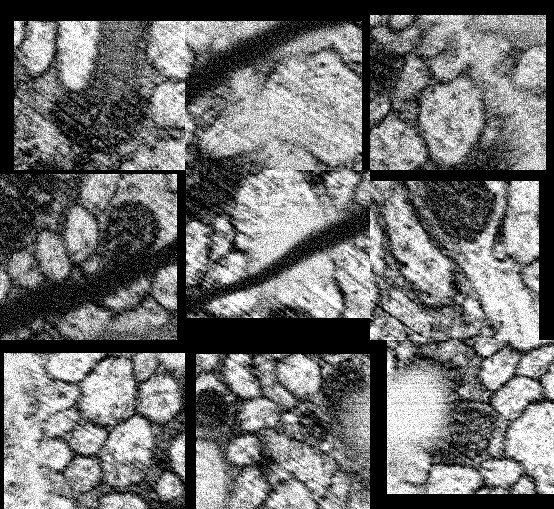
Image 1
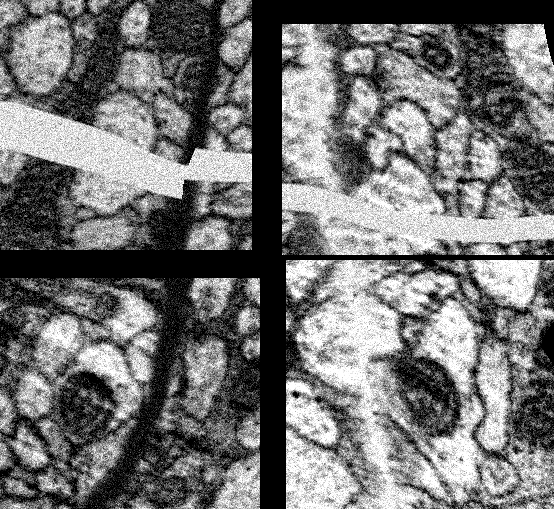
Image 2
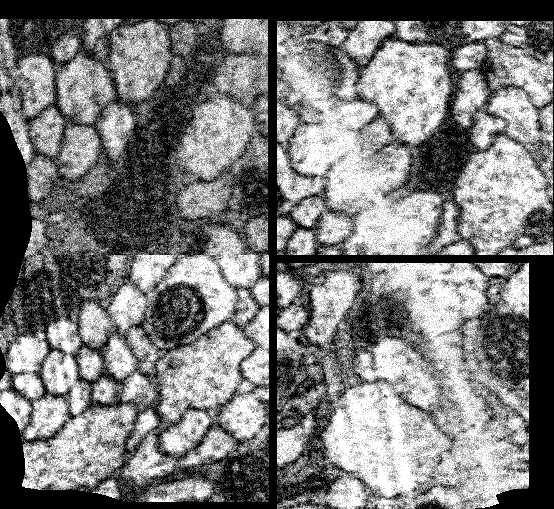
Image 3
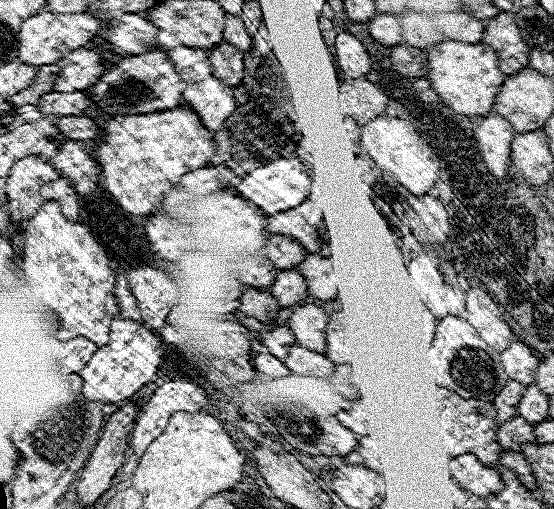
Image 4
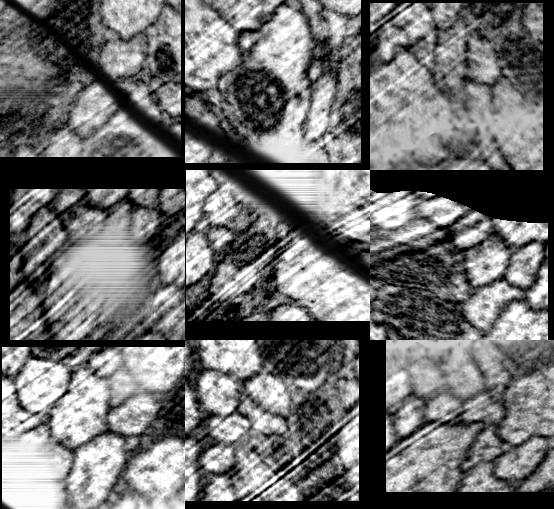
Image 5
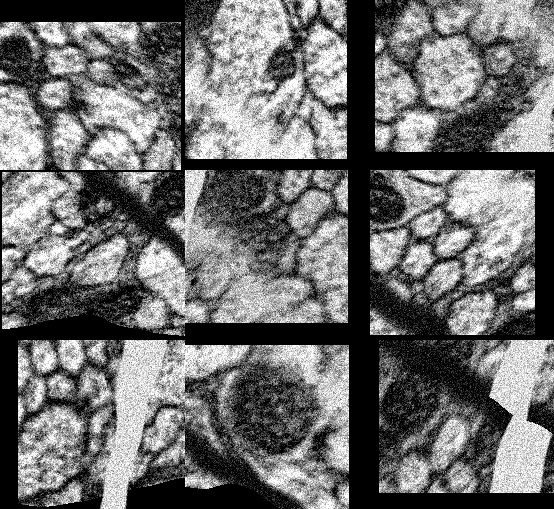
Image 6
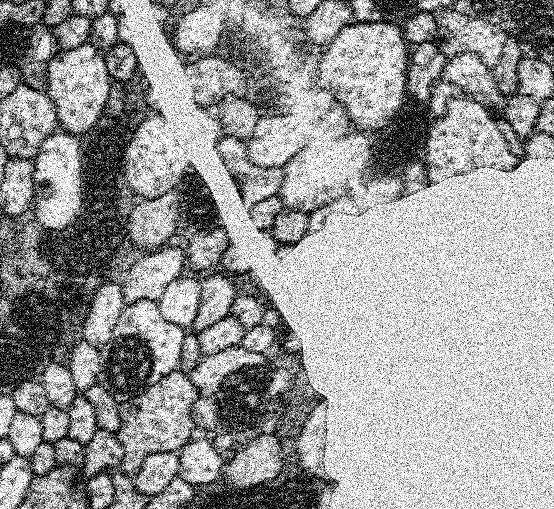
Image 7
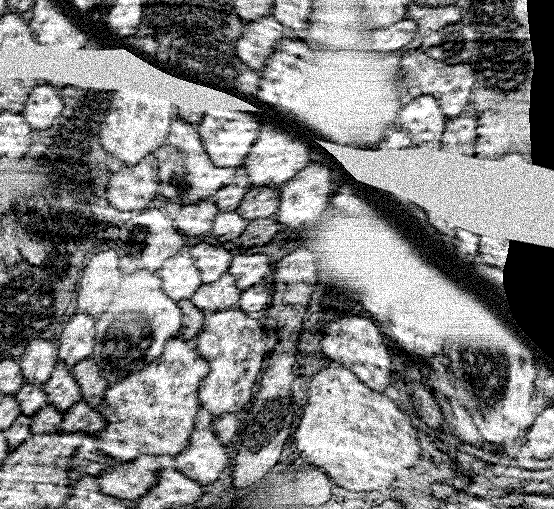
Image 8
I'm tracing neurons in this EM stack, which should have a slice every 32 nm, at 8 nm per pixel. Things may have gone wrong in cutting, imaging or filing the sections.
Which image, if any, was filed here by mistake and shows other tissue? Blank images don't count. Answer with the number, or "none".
none

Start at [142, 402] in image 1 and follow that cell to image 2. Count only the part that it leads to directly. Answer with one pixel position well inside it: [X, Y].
[240, 202]

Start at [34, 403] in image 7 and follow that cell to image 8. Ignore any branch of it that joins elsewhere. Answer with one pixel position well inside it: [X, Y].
[5, 376]

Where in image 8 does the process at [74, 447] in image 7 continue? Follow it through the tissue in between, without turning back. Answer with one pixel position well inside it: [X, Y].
[45, 422]

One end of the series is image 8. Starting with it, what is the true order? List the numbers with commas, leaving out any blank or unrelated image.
8, 5, 2, 3, 4, 6, 1, 7

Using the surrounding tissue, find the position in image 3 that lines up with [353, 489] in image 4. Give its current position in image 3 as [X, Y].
[248, 421]

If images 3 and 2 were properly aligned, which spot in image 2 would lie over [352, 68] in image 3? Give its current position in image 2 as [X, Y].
[226, 74]

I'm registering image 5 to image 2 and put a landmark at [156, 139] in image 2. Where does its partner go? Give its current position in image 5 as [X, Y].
[163, 8]

